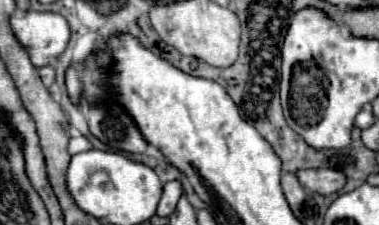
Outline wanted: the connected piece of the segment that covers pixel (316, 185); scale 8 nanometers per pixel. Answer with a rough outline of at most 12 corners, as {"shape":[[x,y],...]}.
{"shape":[[332,168],[298,170],[302,186],[318,194],[334,194],[344,174]]}

